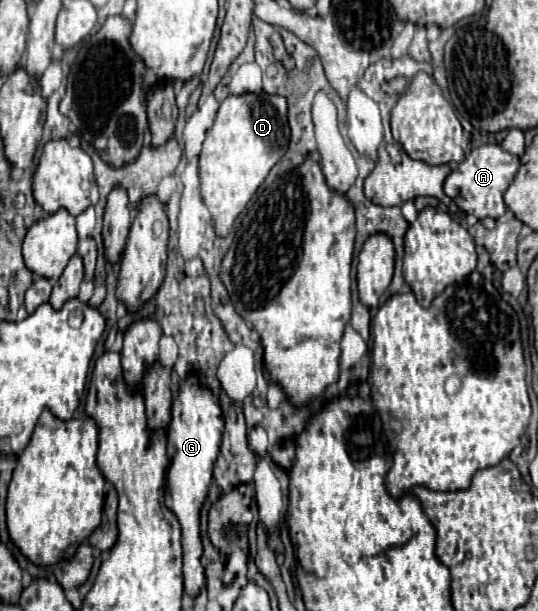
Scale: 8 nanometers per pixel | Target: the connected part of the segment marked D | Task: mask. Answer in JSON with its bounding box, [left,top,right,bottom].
[199,94,289,236]

